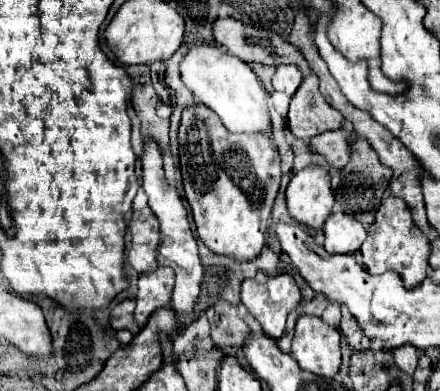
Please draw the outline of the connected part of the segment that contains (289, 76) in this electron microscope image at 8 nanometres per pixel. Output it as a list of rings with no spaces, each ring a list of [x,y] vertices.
[[[280,65],[274,73],[274,79],[272,79],[274,89],[286,93],[288,97],[292,97],[298,91],[300,83],[302,83],[302,73],[294,65]]]

